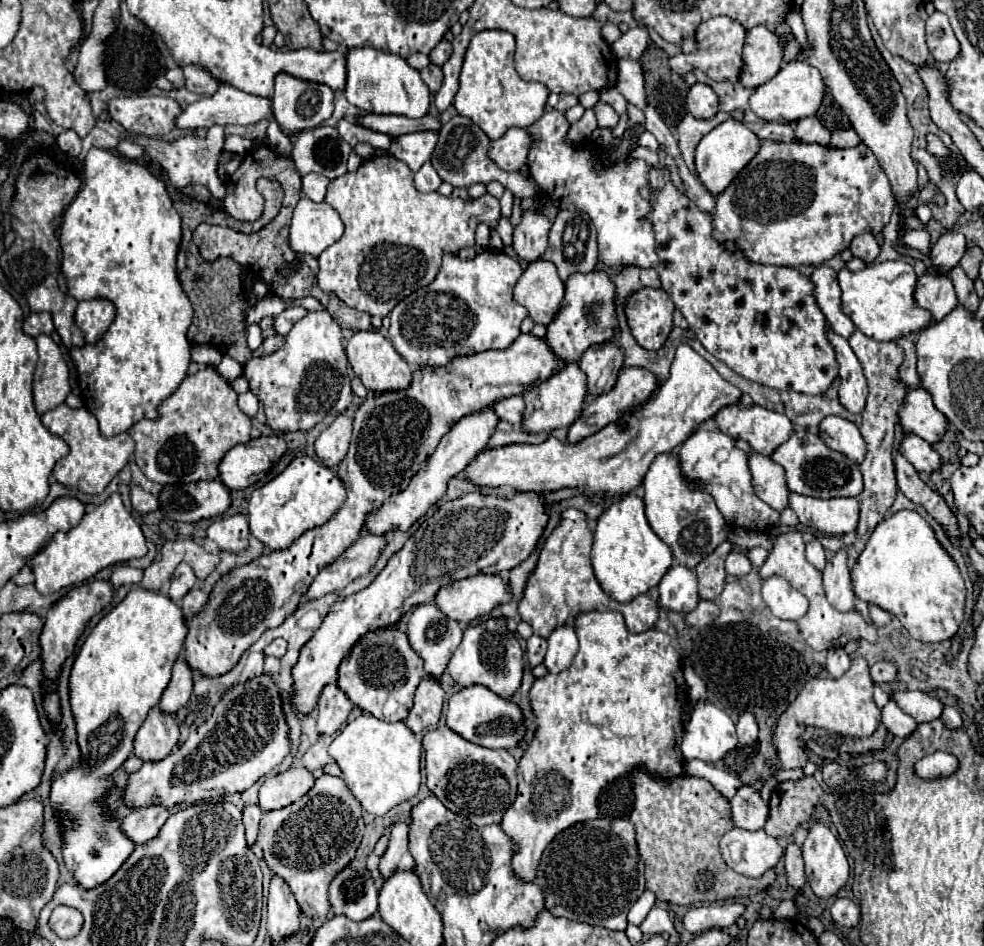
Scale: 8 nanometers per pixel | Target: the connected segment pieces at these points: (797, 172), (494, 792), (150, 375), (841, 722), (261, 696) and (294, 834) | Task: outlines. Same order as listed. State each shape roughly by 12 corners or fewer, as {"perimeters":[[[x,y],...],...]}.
{"perimeters":[[[761,142],[717,196],[745,260],[823,264],[893,212],[859,144]],[[449,726],[423,736],[427,788],[475,826],[517,796],[507,750]],[[91,148],[61,222],[73,348],[103,436],[188,374],[179,214],[147,164]],[[863,656],[811,678],[781,714],[783,768],[803,768],[803,726],[869,736],[881,720]],[[227,690],[181,748],[129,776],[127,808],[245,792],[291,754],[281,690]],[[321,776],[263,814],[257,844],[301,912],[353,860],[361,804]]]}

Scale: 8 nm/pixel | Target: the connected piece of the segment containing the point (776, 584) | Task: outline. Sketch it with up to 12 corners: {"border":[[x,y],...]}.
{"border":[[781,576],[763,580],[761,594],[783,620],[801,618],[809,606]]}

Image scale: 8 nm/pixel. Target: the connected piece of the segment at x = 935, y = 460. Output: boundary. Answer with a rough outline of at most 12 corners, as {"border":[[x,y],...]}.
{"border":[[905,434],[901,454],[921,472],[941,468],[937,452],[919,436]]}

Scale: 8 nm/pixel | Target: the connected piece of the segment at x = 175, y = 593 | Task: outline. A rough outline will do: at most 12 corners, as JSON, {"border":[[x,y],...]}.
{"border":[[179,564],[169,588],[169,598],[179,602],[193,586],[189,564]]}

